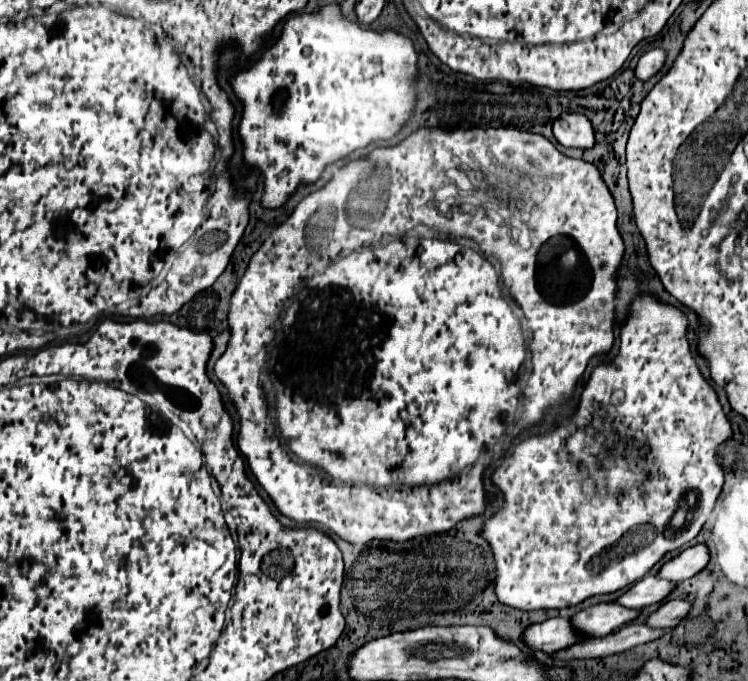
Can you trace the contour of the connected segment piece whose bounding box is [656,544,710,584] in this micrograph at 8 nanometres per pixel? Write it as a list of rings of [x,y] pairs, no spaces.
[[[704,544],[690,546],[690,548],[682,550],[678,556],[664,562],[662,568],[658,570],[656,578],[678,584],[678,582],[688,580],[694,574],[698,574],[708,564],[708,560],[710,560],[710,552],[708,552],[708,548]]]

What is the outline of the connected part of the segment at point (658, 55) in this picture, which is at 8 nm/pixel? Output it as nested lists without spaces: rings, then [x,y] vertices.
[[[654,48],[654,50],[646,52],[646,54],[638,60],[638,66],[636,66],[636,70],[634,70],[634,76],[636,76],[638,80],[646,82],[650,76],[654,76],[654,74],[662,68],[664,58],[666,58],[666,54],[664,54],[664,50],[660,50],[660,48]]]

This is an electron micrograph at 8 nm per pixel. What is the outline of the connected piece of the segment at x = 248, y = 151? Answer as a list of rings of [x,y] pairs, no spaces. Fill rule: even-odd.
[[[324,6],[316,14],[290,16],[274,46],[256,64],[232,78],[232,88],[243,104],[238,132],[244,143],[244,160],[264,176],[262,202],[266,206],[282,206],[300,182],[316,182],[326,164],[368,146],[376,138],[392,138],[412,114],[416,60],[414,46],[406,36],[364,30],[342,18],[338,6]],[[278,90],[286,90],[288,100],[280,112],[274,112],[270,102]]]

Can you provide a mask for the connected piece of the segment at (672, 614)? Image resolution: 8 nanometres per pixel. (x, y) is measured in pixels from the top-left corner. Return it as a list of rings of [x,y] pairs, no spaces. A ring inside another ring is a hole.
[[[668,600],[664,604],[660,604],[658,610],[654,610],[648,620],[644,622],[648,628],[672,628],[676,626],[690,610],[690,604],[686,600]]]

